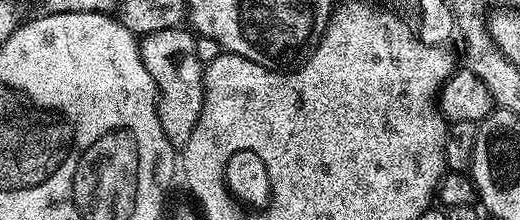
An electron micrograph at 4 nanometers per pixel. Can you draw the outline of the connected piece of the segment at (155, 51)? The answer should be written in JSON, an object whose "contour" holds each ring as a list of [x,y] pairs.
{"contour":[[[182,26],[173,29],[161,29],[139,39],[141,61],[153,77],[155,90],[159,93],[159,120],[165,137],[177,149],[181,149],[193,137],[197,117],[201,117],[203,104],[203,68],[201,57],[197,57],[196,36],[190,30],[183,31]]]}

